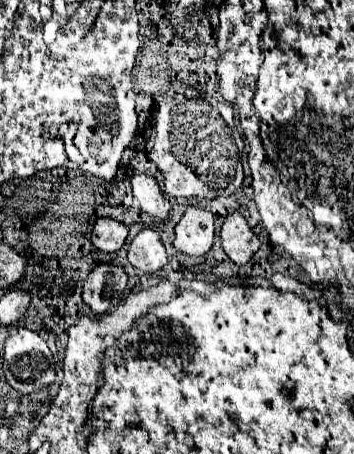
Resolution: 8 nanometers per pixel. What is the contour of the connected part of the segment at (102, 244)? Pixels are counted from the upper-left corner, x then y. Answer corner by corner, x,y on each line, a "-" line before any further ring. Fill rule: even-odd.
101,217
95,223
95,229
91,233
91,243
101,253
115,253
123,247
127,239
127,227
115,219

